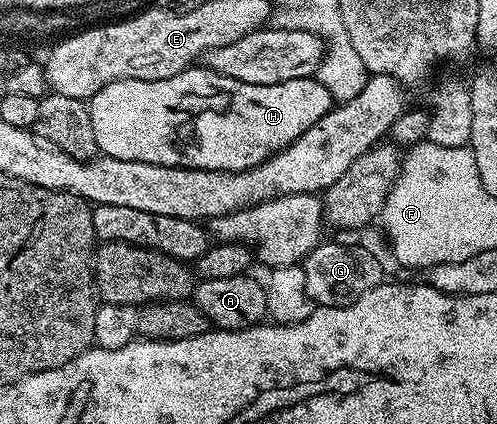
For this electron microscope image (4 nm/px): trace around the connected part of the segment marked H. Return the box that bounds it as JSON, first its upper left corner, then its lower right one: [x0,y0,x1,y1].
[89,66,333,172]

